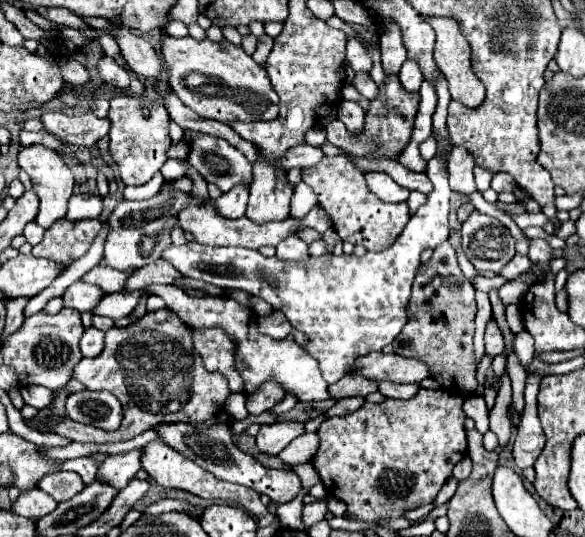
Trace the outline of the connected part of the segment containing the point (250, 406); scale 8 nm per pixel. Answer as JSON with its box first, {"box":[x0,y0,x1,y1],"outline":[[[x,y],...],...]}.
{"box":[246,380,284,416],"outline":[[[270,380],[270,382],[264,382],[258,392],[254,392],[246,398],[246,410],[248,410],[248,414],[258,416],[258,414],[270,410],[282,398],[284,398],[284,390],[276,382]]]}

